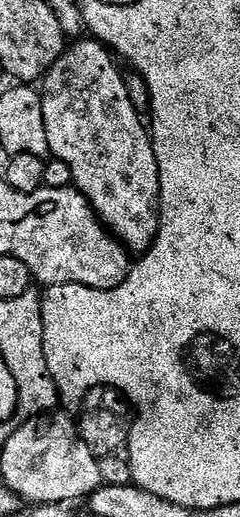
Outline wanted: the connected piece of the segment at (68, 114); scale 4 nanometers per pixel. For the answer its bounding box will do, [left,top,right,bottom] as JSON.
[42,38,160,256]

